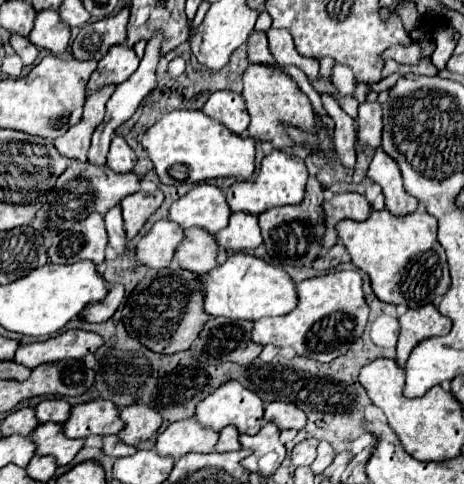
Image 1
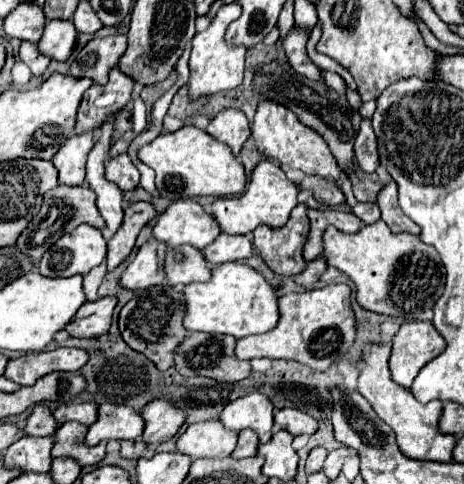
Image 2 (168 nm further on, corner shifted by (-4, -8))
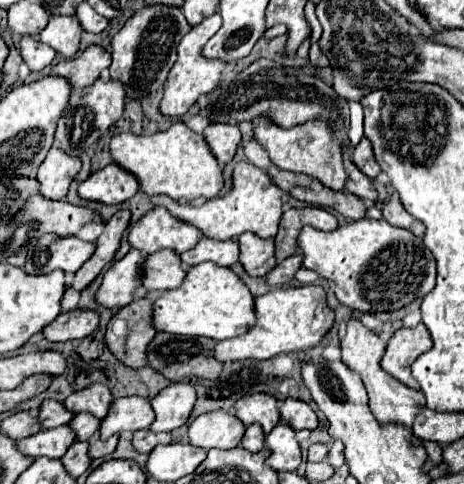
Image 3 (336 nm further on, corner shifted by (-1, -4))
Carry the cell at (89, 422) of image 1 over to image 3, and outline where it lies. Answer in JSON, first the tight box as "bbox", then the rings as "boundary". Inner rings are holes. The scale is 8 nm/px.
{"bbox":[100,398,154,440],"boundary":[[[116,398],[112,400],[106,418],[100,422],[100,438],[108,440],[124,430],[136,432],[148,428],[150,422],[154,422],[154,410],[146,398]]]}

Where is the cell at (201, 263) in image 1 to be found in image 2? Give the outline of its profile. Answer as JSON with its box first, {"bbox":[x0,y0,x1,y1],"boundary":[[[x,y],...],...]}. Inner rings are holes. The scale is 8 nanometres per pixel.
{"bbox":[165,246,211,288],"boundary":[[[193,246],[171,248],[165,256],[165,280],[173,288],[183,288],[191,282],[205,282],[211,278],[209,264],[201,250]]]}

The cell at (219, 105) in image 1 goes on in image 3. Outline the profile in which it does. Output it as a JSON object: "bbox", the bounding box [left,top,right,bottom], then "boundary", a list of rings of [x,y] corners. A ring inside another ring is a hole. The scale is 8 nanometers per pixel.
{"bbox":[204,124,242,164],"boundary":[[[210,124],[204,130],[204,138],[210,148],[214,148],[214,156],[220,164],[228,164],[234,158],[236,148],[242,140],[236,124]]]}

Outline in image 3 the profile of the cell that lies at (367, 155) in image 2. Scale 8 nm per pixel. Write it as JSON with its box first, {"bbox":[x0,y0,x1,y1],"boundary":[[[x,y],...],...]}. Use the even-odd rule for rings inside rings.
{"bbox":[352,138,380,178],"boundary":[[[362,138],[354,150],[352,150],[352,160],[354,164],[368,176],[368,178],[376,178],[380,168],[378,168],[378,162],[374,158],[374,152],[372,152],[372,144],[368,138]]]}

